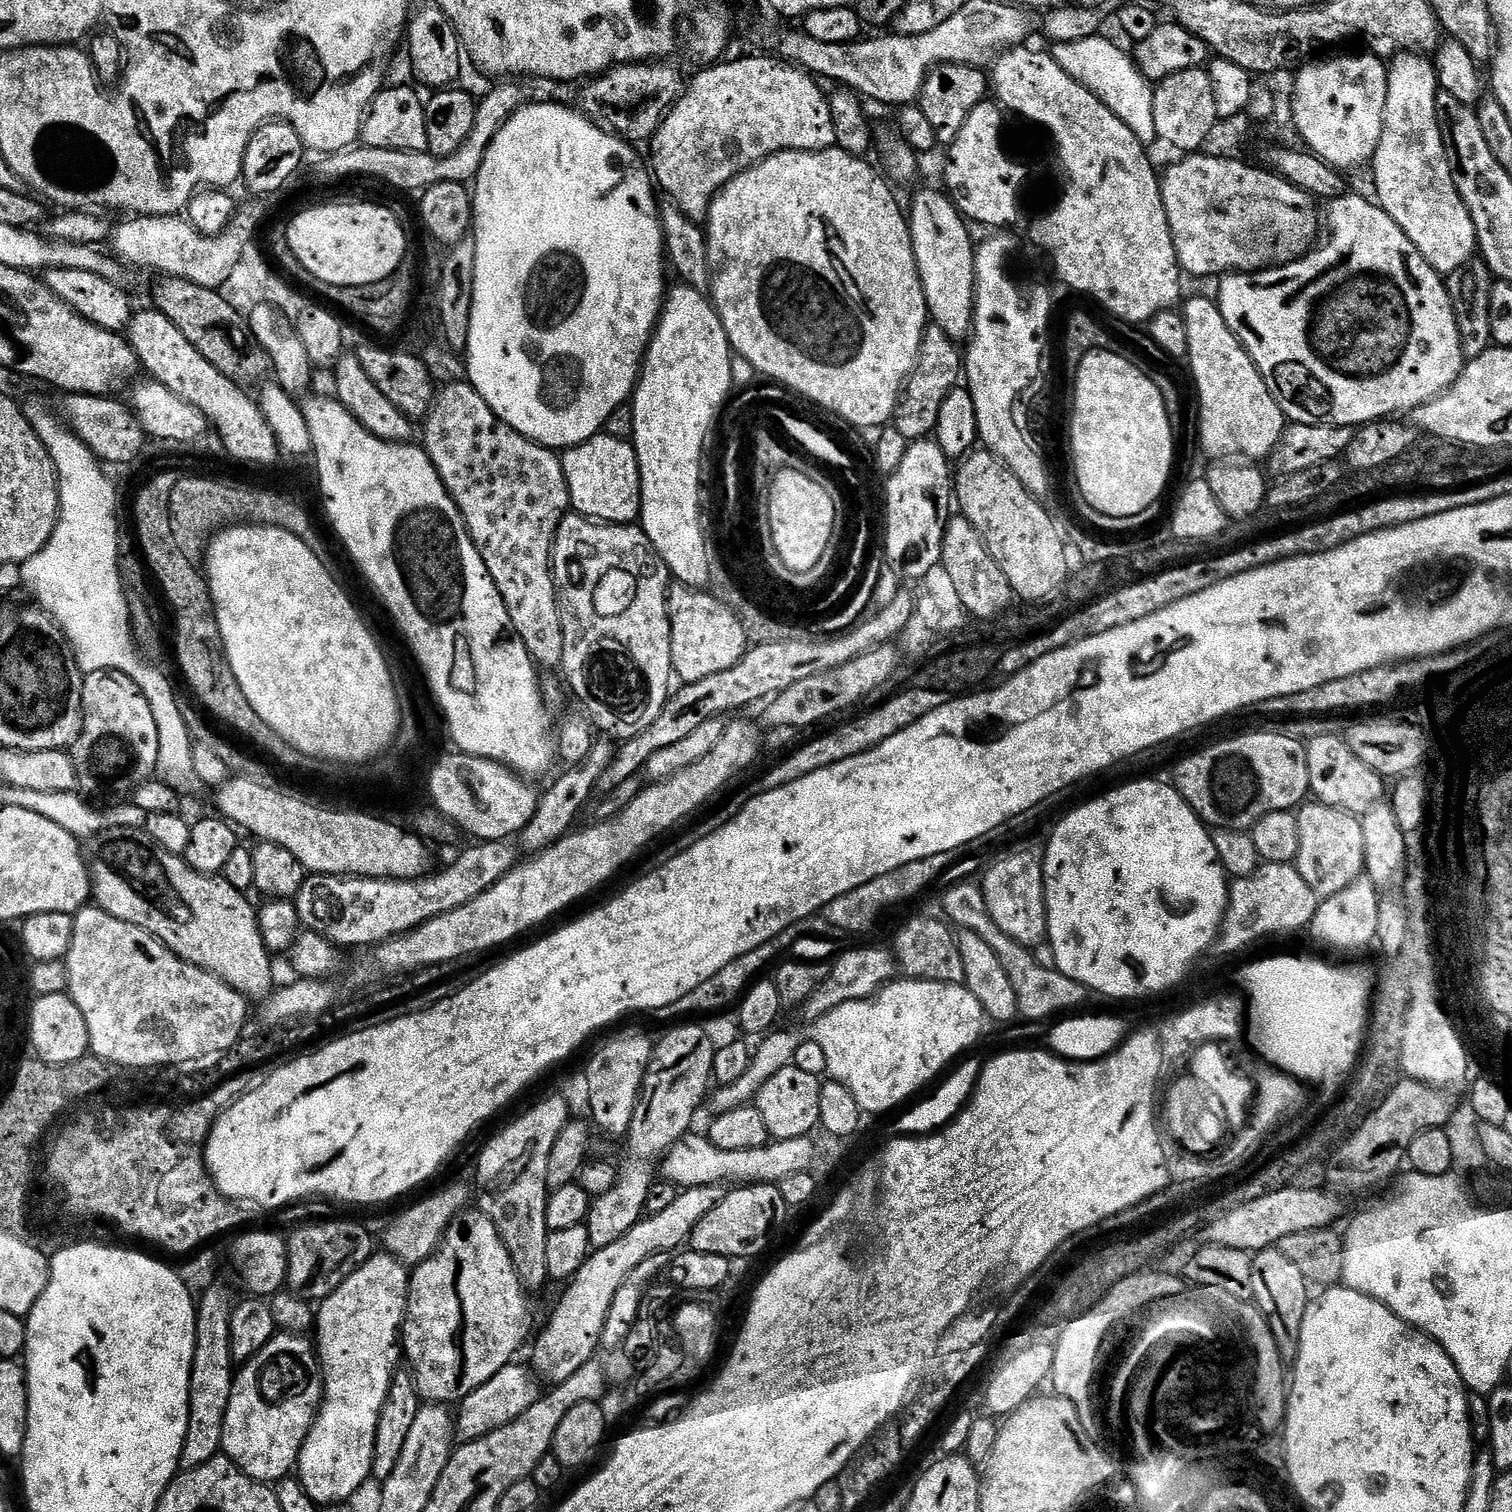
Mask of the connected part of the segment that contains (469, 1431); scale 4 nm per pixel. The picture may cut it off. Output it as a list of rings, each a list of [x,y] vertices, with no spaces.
[[[520,1362],[508,1364],[501,1372],[494,1374],[490,1382],[478,1386],[467,1398],[459,1401],[460,1416],[458,1412],[458,1419],[455,1421],[456,1436],[464,1442],[477,1440],[514,1422],[519,1416],[526,1414],[526,1410],[530,1410],[530,1406],[534,1406],[534,1402],[540,1399],[542,1387],[540,1388],[539,1383],[541,1384],[541,1381],[534,1375],[531,1367],[523,1368]]]

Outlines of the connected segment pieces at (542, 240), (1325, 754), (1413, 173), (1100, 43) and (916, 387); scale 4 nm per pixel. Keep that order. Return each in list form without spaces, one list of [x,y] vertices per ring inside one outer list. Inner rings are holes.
[[[527,104],[519,107],[494,134],[471,189],[470,235],[476,243],[476,257],[466,349],[466,380],[487,402],[490,410],[494,410],[497,418],[509,424],[518,434],[542,445],[543,448],[567,450],[597,435],[603,429],[600,427],[623,404],[625,407],[629,403],[640,375],[644,353],[648,350],[648,341],[651,340],[660,319],[660,309],[666,295],[664,229],[660,227],[653,177],[645,161],[644,164],[640,161],[639,154],[632,149],[635,147],[629,141],[605,130],[599,123],[593,122],[579,111],[576,113],[572,108],[563,108],[560,104]]]
[[[1316,736],[1312,741],[1307,741],[1306,747],[1310,770],[1308,787],[1319,803],[1340,808],[1343,812],[1363,814],[1385,799],[1384,780],[1379,776],[1381,773],[1376,768],[1366,766],[1366,762],[1362,762],[1362,758],[1350,750],[1347,739]]]
[[[1404,54],[1388,69],[1384,133],[1370,161],[1381,208],[1418,246],[1434,271],[1450,274],[1464,267],[1477,251],[1476,227],[1466,202],[1456,189],[1436,113],[1436,70],[1431,59]]]
[[[1097,34],[1090,38],[1082,38],[1082,42],[1066,42],[1057,44],[1051,49],[1052,57],[1082,86],[1089,88],[1108,109],[1134,134],[1145,146],[1157,143],[1158,137],[1154,126],[1154,88],[1153,85],[1140,73],[1136,61],[1128,56],[1112,40],[1107,40],[1104,34]]]
[[[929,323],[924,329],[916,365],[908,375],[894,413],[894,425],[906,441],[923,440],[935,433],[938,413],[942,410],[942,402],[946,402],[946,394],[961,383],[962,352],[956,349],[956,344],[957,341],[948,336],[942,326]]]

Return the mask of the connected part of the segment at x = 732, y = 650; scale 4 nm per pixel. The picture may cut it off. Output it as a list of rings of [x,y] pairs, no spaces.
[[[673,583],[668,594],[668,617],[672,671],[680,684],[702,682],[702,678],[710,678],[710,674],[730,670],[730,666],[739,662],[750,647],[740,617],[723,599],[715,600],[708,590]]]

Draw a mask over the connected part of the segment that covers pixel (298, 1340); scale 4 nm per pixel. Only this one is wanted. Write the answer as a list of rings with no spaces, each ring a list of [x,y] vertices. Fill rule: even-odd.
[[[281,1331],[272,1337],[272,1341],[256,1355],[253,1360],[247,1361],[244,1368],[235,1373],[232,1382],[230,1402],[226,1406],[226,1422],[222,1430],[220,1443],[223,1455],[227,1456],[239,1466],[251,1480],[258,1480],[261,1484],[271,1485],[283,1480],[297,1467],[300,1451],[308,1437],[308,1431],[316,1420],[316,1413],[324,1399],[324,1378],[318,1363],[314,1344],[307,1335],[293,1334]],[[264,1380],[281,1380],[284,1384],[292,1384],[281,1396],[268,1396],[264,1393]]]

